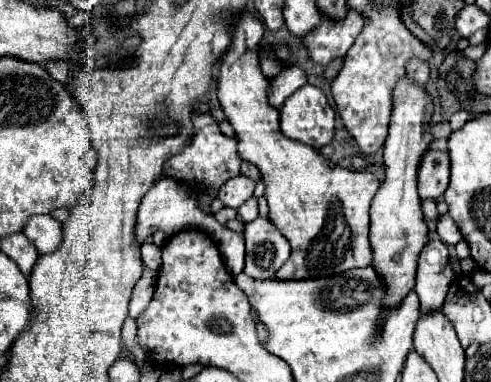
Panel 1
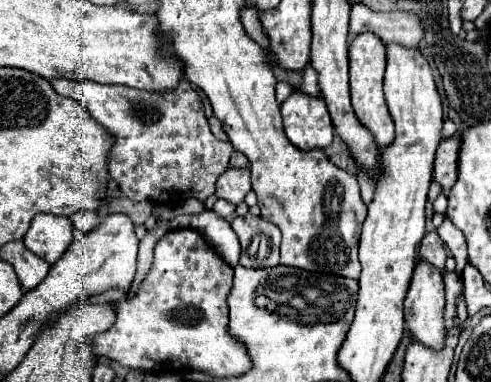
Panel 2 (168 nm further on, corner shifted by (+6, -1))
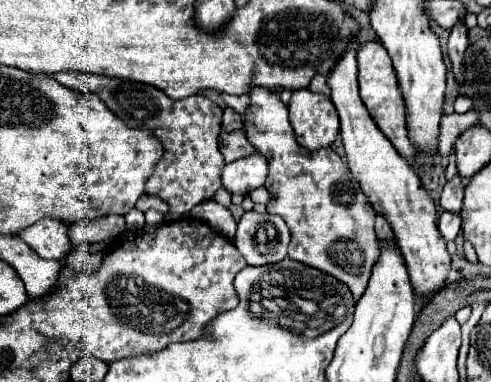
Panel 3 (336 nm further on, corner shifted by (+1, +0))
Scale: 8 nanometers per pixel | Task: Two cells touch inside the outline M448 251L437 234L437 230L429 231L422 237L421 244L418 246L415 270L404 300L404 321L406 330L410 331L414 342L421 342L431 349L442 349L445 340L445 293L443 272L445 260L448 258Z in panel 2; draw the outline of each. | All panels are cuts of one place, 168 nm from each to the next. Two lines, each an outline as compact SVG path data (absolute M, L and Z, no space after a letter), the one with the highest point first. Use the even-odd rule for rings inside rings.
M436 229L429 231L422 237L417 254L421 260L427 261L427 263L435 266L436 269L440 269L441 272L444 272L445 260L447 260L448 255L449 253L444 241L441 240Z
M416 256L415 270L404 300L404 321L414 342L421 342L431 349L442 349L445 340L445 293L443 272Z

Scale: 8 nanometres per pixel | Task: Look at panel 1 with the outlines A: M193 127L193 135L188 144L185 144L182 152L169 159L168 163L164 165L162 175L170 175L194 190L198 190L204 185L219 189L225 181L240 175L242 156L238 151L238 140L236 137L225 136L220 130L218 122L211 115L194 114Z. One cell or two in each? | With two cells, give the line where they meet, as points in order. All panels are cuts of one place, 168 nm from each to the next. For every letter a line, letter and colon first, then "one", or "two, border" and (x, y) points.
A: one

